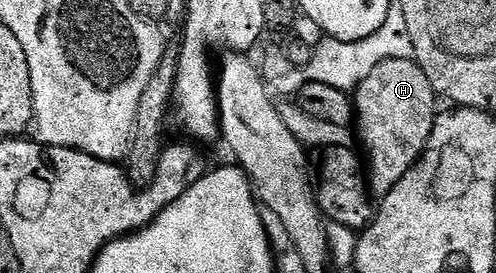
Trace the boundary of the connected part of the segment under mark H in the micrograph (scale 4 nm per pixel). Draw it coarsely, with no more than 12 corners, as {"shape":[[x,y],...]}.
{"shape":[[413,59],[353,94],[368,188],[381,199],[418,162],[436,94]]}

